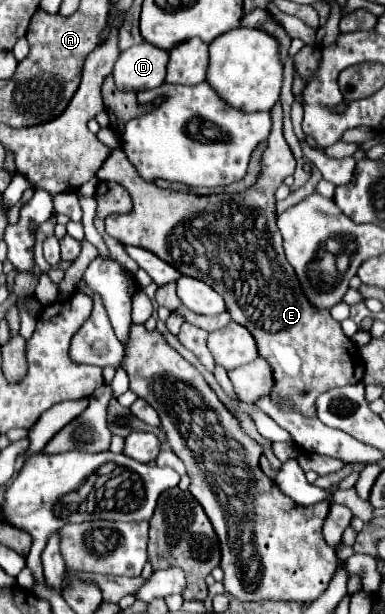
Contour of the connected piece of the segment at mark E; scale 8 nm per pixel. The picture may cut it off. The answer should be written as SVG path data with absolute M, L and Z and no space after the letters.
M276 103L274 109L272 109L272 131L270 131L270 137L268 137L268 149L266 149L266 153L264 153L264 157L262 157L262 175L260 175L262 179L258 179L256 185L250 187L250 189L246 189L244 193L234 193L234 195L220 193L220 195L204 195L204 197L200 197L200 195L192 195L192 193L176 193L176 191L160 189L160 187L156 187L154 183L148 183L148 181L144 181L144 179L138 177L138 173L132 169L130 161L126 159L126 155L124 155L124 151L122 151L122 147L120 147L118 135L116 135L112 129L100 129L98 139L100 139L102 143L106 143L106 147L110 147L110 155L108 155L106 163L98 169L98 179L100 181L116 182L120 183L120 185L124 185L124 187L128 189L132 201L134 201L134 211L132 211L130 215L110 215L110 217L106 219L106 233L108 233L110 237L118 239L122 245L134 245L134 247L148 249L148 251L152 251L156 257L160 257L162 261L166 261L168 265L172 265L174 269L178 269L182 275L202 279L206 285L214 287L214 289L224 297L226 309L228 309L228 313L232 315L232 321L238 323L238 325L242 325L242 327L246 327L246 329L254 335L254 341L258 343L258 355L270 363L272 375L274 375L274 391L272 391L274 397L286 397L286 395L288 395L290 399L294 399L294 401L292 401L292 403L294 403L294 405L292 405L294 409L298 409L298 411L300 411L302 415L306 415L306 417L316 417L314 401L316 401L316 397L318 397L320 393L326 393L326 391L332 389L332 387L340 387L340 385L350 385L350 383L362 381L362 377L364 377L364 365L362 365L362 357L360 357L360 353L358 353L358 347L342 333L340 323L334 321L334 319L330 317L328 311L318 311L318 307L314 307L314 305L306 299L306 295L302 295L302 287L300 287L300 283L298 283L298 277L294 275L294 269L290 267L288 259L284 257L282 237L280 237L280 231L278 231L278 225L276 225L276 197L274 197L274 193L276 193L276 189L284 183L284 179L286 179L288 175L294 173L294 169L296 169L296 159L294 159L294 155L292 155L288 143L286 143L284 137L282 137L282 107L280 107L280 103Z

